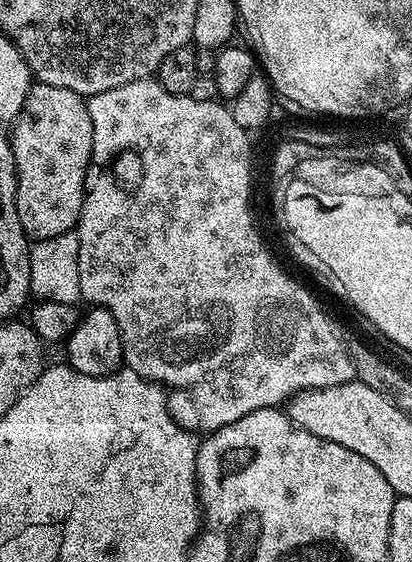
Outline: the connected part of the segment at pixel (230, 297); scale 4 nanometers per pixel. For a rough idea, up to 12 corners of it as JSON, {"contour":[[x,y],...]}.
{"contour":[[88,97],[81,300],[186,429],[354,379],[246,216],[251,136]]}

